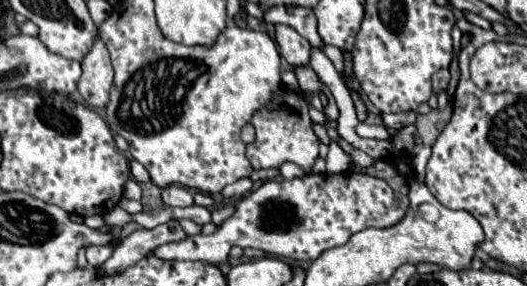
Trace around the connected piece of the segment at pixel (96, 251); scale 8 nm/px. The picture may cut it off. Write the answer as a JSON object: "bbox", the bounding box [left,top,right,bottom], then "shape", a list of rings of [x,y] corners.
{"bbox":[86,241,116,267],"shape":[[[112,241],[112,243],[106,243],[106,245],[90,245],[90,247],[86,249],[86,259],[88,259],[90,267],[102,265],[102,263],[112,255],[114,249],[116,249],[116,243],[114,243],[114,241]]]}

